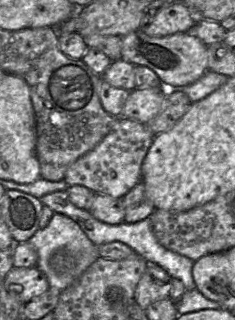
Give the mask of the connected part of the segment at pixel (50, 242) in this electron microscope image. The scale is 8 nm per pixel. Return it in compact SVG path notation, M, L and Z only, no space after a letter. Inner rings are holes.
M54 213L48 226L44 229L38 229L28 242L34 246L38 253L36 267L46 275L50 288L57 288L61 291L69 287L90 265L92 265L100 257L98 247L88 239L78 224L71 218L59 213ZM56 250L65 250L74 257L75 268L73 269L72 273L58 274L50 267L50 255Z

